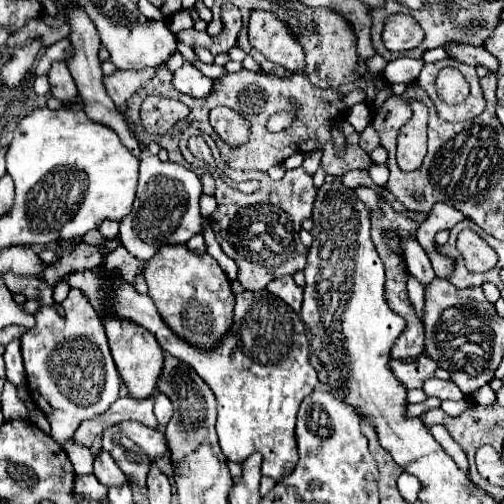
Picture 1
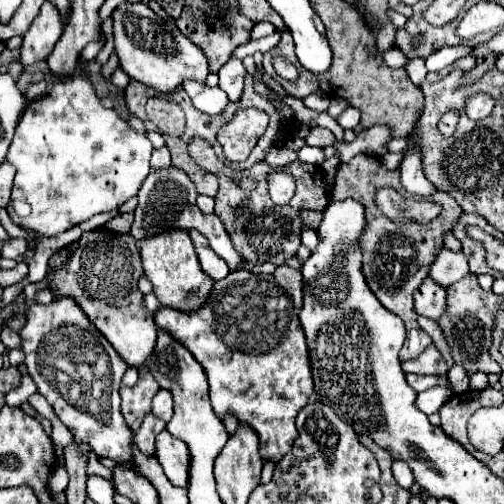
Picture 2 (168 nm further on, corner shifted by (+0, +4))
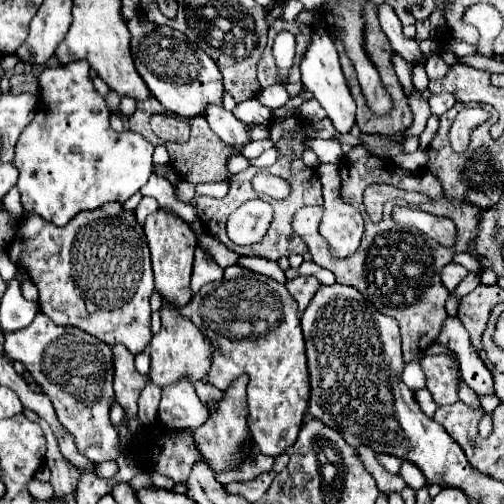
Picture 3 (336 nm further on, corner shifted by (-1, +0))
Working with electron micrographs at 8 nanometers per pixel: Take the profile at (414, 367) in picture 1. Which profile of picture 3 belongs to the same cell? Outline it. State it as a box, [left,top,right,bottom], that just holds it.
[421,356,459,406]

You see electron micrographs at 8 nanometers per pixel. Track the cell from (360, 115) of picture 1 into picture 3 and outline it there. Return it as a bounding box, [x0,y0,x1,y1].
[301,28,355,134]

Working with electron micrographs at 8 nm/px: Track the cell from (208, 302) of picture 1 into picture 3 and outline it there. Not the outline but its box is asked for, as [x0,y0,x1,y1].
[145,208,197,308]

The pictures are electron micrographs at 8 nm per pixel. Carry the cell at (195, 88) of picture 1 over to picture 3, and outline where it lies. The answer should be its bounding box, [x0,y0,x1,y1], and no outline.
[207,106,269,148]

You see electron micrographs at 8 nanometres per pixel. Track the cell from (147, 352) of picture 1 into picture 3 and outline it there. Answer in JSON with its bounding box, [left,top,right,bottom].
[5,204,155,354]

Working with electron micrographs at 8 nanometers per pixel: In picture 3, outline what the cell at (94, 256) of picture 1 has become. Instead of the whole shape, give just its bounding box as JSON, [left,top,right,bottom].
[137,198,159,224]

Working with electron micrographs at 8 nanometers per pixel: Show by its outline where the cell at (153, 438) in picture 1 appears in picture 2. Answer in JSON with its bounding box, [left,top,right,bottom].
[156,430,188,488]

